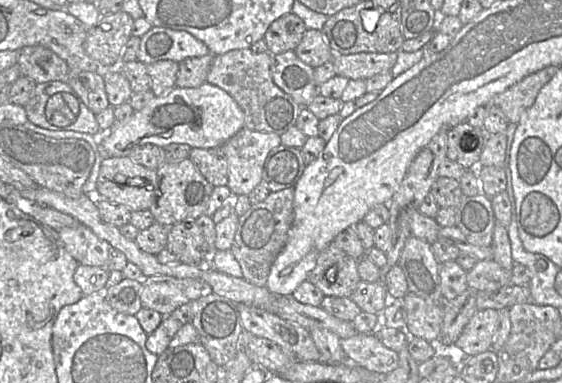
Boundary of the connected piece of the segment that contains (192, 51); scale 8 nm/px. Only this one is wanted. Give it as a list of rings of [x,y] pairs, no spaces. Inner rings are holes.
[[[152,27],[140,38],[137,61],[148,65],[170,60],[181,62],[209,54],[209,48],[186,31]]]

